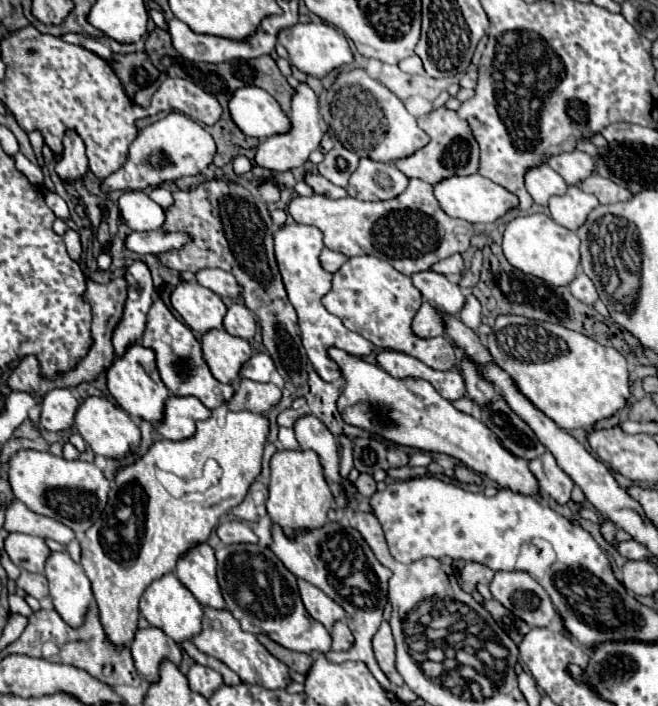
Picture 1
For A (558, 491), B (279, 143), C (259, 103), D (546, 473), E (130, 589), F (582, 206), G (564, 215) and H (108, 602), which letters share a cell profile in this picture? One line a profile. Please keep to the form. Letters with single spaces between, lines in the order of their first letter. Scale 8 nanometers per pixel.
A D
B
C
E H
F G

